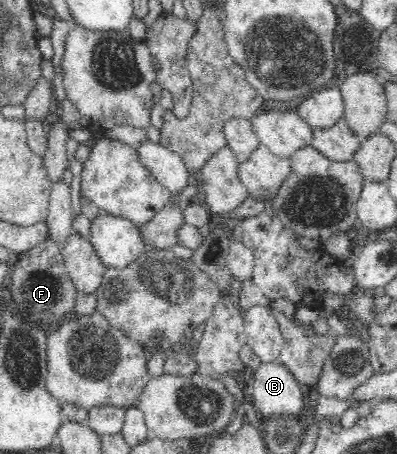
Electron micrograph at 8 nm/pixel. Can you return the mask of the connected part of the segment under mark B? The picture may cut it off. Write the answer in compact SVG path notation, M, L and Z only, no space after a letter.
M261 362L254 371L252 403L261 417L288 412L303 416L306 393L284 362Z

